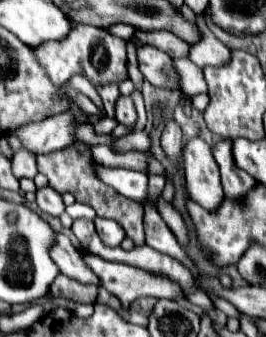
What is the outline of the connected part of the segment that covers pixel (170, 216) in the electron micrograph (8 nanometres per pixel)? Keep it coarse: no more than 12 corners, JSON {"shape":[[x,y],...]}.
{"shape":[[157,199],[157,207],[165,223],[181,245],[187,243],[187,231],[181,215],[171,203]]}

